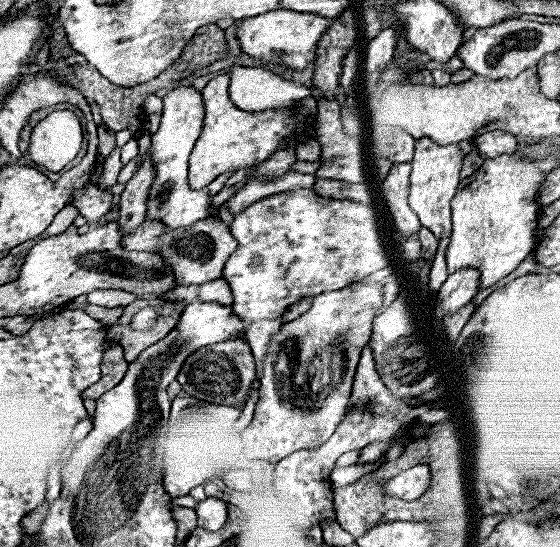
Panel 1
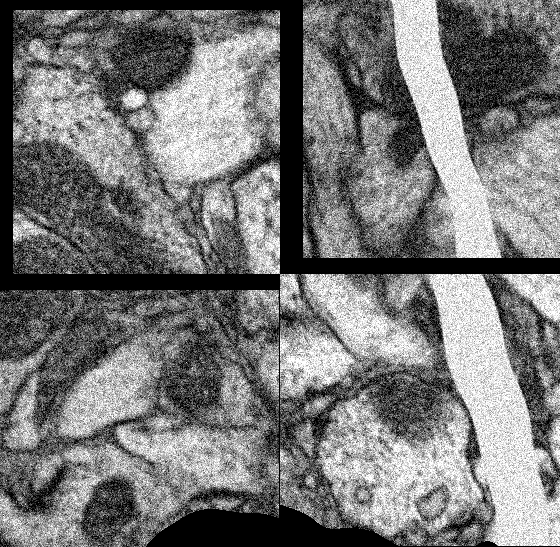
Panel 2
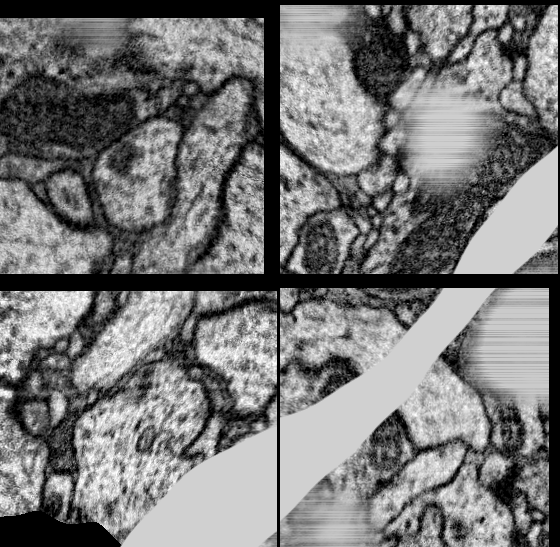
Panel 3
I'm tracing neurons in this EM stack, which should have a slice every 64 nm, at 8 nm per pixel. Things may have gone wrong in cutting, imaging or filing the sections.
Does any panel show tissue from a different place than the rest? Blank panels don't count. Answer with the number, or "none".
1

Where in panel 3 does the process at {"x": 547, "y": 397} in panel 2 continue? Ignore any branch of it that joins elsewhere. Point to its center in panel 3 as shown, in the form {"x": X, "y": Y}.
{"x": 35, "y": 414}

